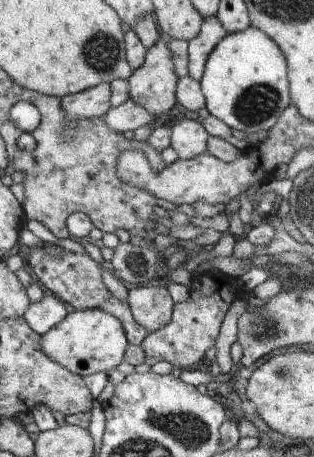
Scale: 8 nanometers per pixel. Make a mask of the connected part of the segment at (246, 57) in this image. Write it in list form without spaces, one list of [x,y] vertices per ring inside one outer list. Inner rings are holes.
[[[249,28],[227,34],[207,58],[200,86],[208,111],[232,128],[248,133],[269,132],[279,116],[291,105],[290,83],[286,57],[279,46],[260,29]]]

